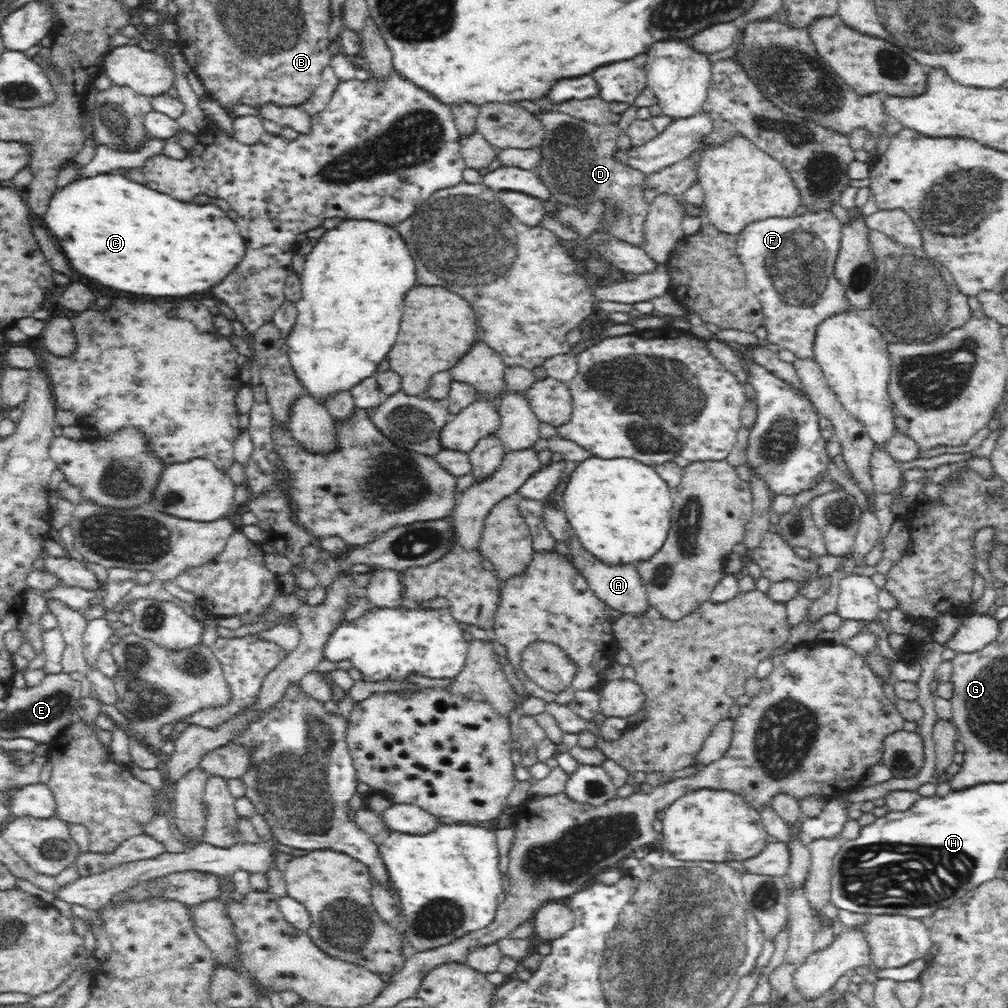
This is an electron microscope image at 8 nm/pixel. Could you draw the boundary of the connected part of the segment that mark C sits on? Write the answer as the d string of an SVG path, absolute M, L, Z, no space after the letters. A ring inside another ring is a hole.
M117 172L73 180L58 190L40 219L70 266L84 278L112 290L146 296L188 296L210 290L245 256L244 240L232 214L216 205L181 202Z

